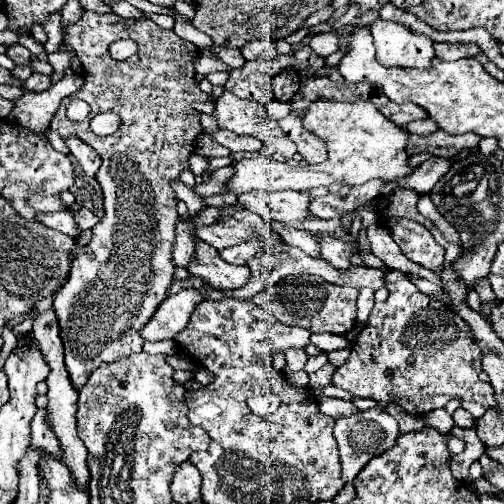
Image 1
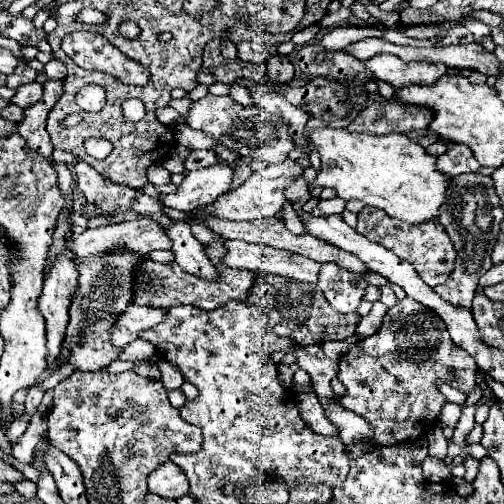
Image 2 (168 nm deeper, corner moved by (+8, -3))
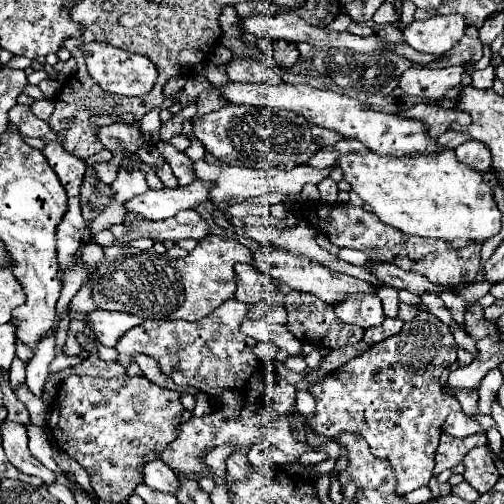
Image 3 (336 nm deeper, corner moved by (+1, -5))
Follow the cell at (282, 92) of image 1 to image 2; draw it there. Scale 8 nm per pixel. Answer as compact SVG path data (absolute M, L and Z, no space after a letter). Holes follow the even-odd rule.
M274 55L270 61L268 61L268 79L272 83L290 83L294 79L294 67L292 63L288 61L288 57L282 57L282 55Z

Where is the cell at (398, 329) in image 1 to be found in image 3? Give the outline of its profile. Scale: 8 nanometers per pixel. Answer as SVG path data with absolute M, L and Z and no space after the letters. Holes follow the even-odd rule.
M421 311L415 321L407 321L395 337L389 337L373 345L365 355L357 357L355 367L339 367L333 373L327 373L321 381L309 387L309 393L315 397L315 413L307 419L309 429L315 435L335 439L341 433L357 433L367 443L371 453L377 459L387 459L397 477L397 491L405 495L429 483L431 471L435 467L435 451L439 445L439 435L443 421L449 413L459 411L461 405L457 399L443 395L439 375L457 359L457 345L447 325L443 325L435 315Z

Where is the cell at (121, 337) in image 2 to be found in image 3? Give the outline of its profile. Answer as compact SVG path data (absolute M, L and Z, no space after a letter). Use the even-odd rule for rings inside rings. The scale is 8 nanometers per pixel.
M99 309L87 313L85 321L91 327L91 331L97 335L97 339L107 347L113 347L127 329L143 323L141 317L135 317L129 313L111 313L111 311L99 311Z

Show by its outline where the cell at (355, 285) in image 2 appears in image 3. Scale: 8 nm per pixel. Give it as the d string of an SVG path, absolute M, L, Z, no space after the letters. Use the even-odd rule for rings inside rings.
M375 295L345 299L343 303L335 305L335 313L345 323L353 323L353 325L359 325L363 329L381 325L385 321L385 313L381 309L381 299Z

